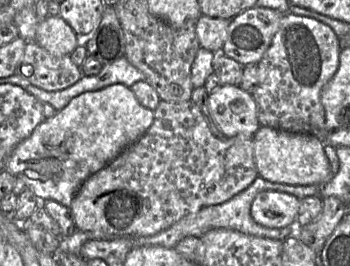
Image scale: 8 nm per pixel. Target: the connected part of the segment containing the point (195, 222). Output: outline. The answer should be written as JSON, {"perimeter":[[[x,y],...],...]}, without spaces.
{"perimeter":[[[258,176],[247,188],[240,191],[232,198],[230,198],[229,200],[223,203],[205,206],[200,210],[198,210],[197,212],[181,218],[179,221],[174,223],[169,228],[155,235],[144,236],[144,237],[133,237],[132,239],[134,245],[162,246],[166,248],[174,248],[179,241],[181,241],[183,238],[187,236],[194,236],[200,238],[206,232],[217,228],[232,229],[247,235],[270,238],[270,239],[278,239],[283,241],[287,237],[295,234],[296,222],[284,228],[268,228],[255,222],[255,220],[251,216],[251,205],[254,198],[258,193],[266,190],[282,191],[282,192],[290,193],[296,196],[298,199],[303,199],[304,197],[308,197],[308,196],[320,195],[321,185],[316,185],[316,184],[290,185],[285,183],[271,182]]]}

